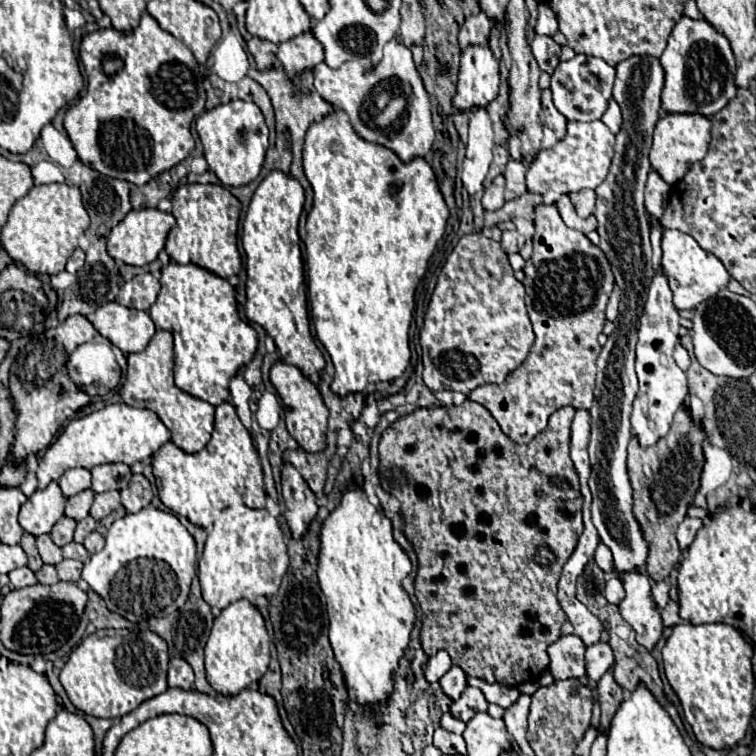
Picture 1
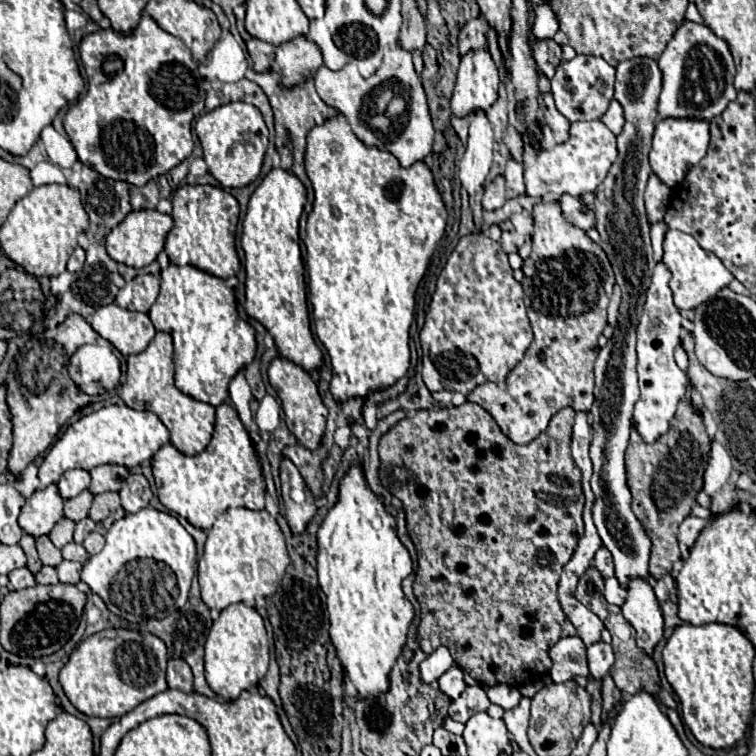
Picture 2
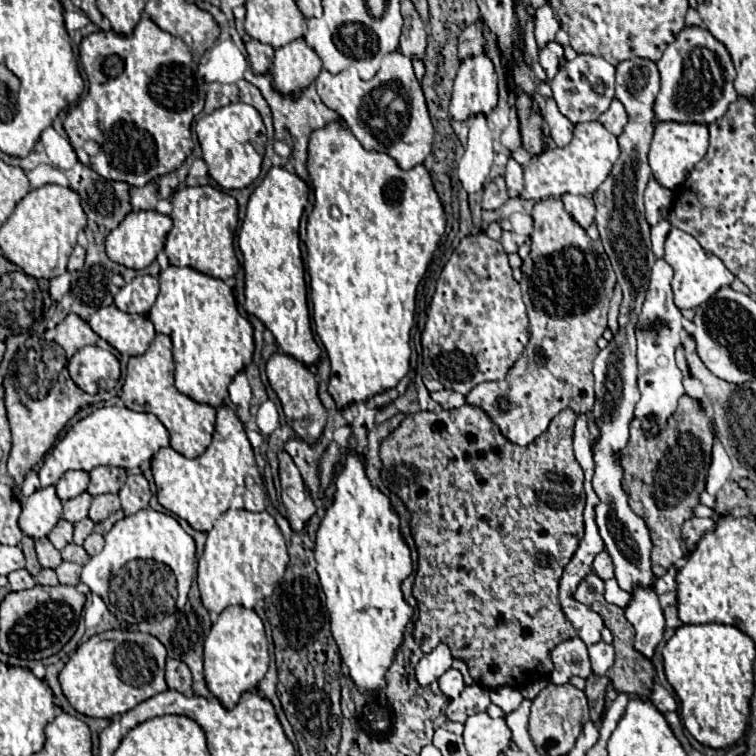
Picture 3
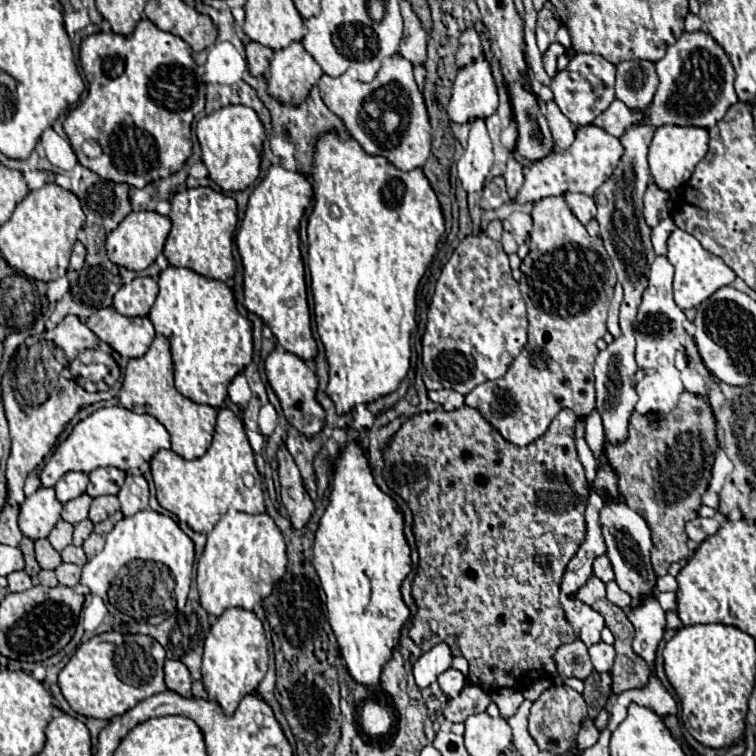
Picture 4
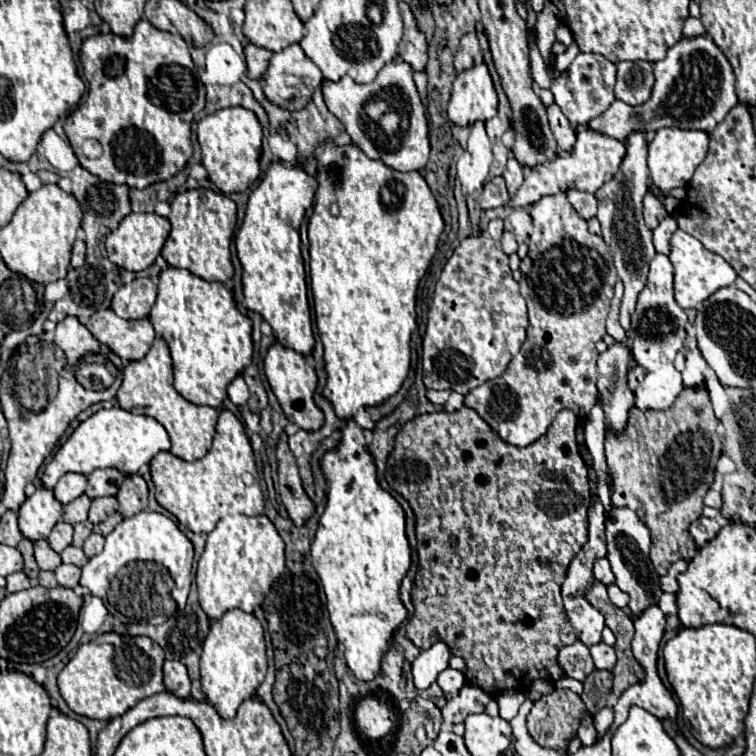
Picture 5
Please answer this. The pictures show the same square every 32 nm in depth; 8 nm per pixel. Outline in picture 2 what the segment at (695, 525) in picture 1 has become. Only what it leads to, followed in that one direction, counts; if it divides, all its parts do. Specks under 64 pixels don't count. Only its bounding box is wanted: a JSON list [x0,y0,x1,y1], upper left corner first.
[678,516,710,548]

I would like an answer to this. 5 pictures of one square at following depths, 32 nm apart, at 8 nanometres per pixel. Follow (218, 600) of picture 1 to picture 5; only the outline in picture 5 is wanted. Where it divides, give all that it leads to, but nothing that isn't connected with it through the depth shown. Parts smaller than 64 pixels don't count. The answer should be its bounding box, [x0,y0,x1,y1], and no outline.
[196,514,284,620]

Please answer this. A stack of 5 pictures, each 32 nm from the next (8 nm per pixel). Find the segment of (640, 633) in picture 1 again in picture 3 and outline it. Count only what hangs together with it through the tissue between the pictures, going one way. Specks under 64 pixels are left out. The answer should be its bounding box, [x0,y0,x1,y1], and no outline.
[626,588,664,658]

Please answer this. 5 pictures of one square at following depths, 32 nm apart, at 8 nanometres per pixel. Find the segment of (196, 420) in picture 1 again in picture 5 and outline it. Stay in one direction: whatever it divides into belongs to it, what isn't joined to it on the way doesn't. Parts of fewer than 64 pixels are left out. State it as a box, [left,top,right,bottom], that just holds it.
[116,338,220,462]

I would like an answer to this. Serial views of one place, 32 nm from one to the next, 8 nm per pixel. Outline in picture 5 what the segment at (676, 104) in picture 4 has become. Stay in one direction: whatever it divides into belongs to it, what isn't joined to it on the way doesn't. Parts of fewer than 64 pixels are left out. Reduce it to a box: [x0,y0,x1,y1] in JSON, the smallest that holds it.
[576,36,738,142]

